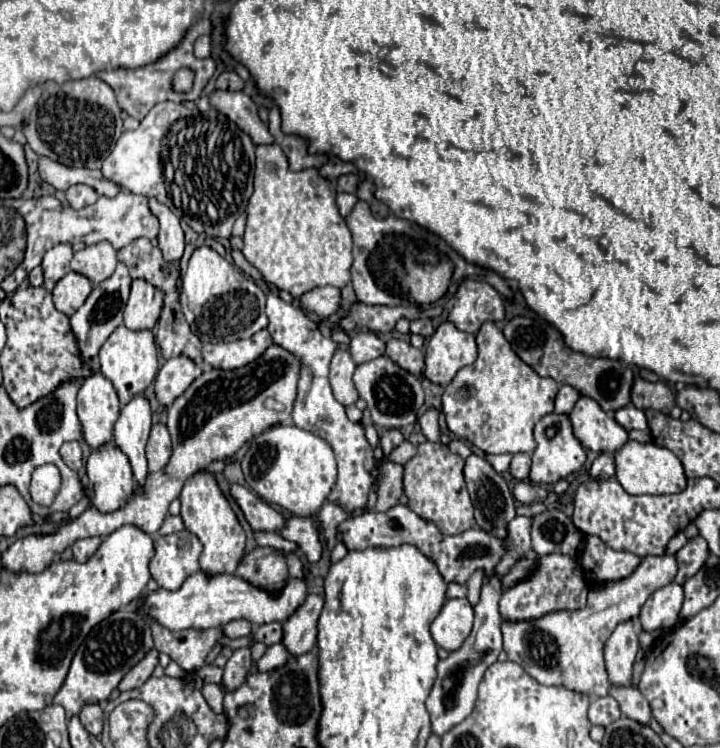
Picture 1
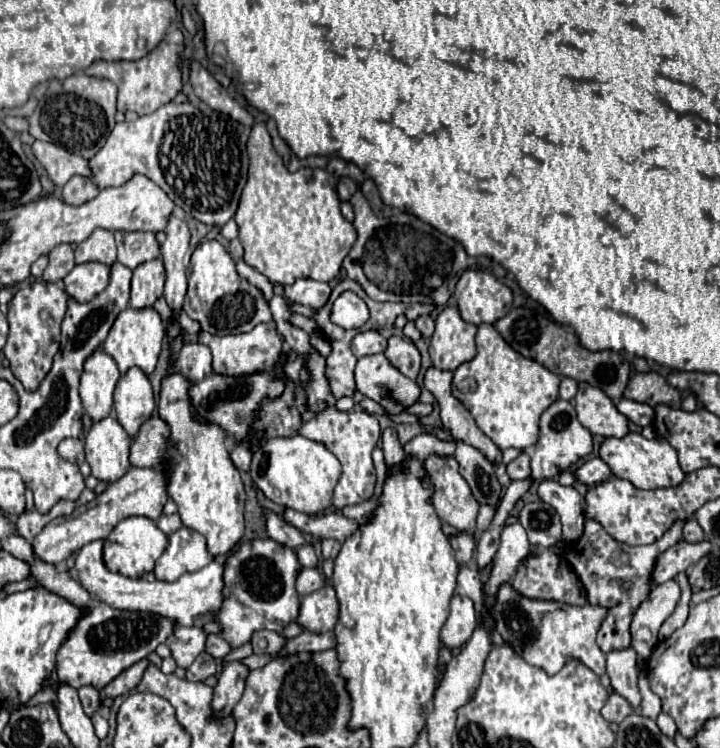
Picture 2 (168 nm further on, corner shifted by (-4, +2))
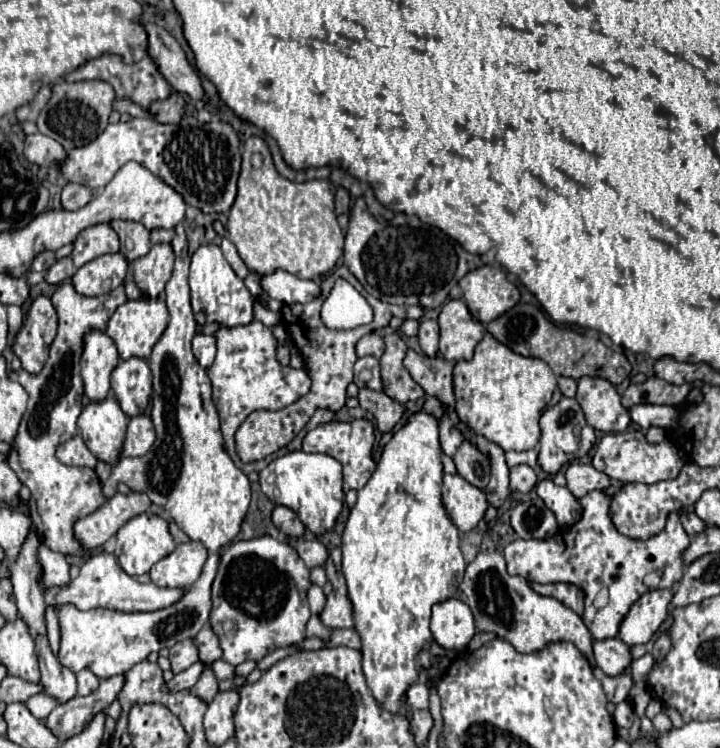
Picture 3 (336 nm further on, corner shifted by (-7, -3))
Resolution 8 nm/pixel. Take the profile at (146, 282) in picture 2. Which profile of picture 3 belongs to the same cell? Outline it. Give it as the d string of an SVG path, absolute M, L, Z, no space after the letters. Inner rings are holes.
M157 244L149 250L145 258L139 258L131 266L133 280L141 294L149 298L157 298L173 270L173 250L169 244Z

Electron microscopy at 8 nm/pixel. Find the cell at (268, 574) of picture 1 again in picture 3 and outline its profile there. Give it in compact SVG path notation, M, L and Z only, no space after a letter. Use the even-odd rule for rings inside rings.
M271 536L233 542L221 556L209 618L213 632L219 636L223 660L235 666L245 660L259 662L275 648L299 644L311 616L305 598L309 586L309 568L285 542Z

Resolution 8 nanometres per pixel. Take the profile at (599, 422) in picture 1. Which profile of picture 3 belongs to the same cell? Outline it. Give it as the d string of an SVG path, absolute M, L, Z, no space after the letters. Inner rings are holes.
M581 378L577 388L577 402L585 412L585 420L591 428L613 434L625 432L631 424L627 408L621 404L611 382L603 378Z

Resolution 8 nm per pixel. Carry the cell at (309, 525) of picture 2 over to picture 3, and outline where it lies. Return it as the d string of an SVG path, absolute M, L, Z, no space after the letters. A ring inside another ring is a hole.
M277 506L273 510L273 524L279 528L281 534L291 538L301 538L305 534L303 522L297 518L297 514L285 506Z

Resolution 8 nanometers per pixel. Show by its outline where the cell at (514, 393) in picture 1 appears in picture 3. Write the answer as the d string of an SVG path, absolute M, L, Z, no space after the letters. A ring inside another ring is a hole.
M489 332L475 346L475 356L469 362L457 362L453 370L457 416L469 424L473 432L509 450L531 450L541 438L539 418L557 394L557 376L539 358L515 354Z

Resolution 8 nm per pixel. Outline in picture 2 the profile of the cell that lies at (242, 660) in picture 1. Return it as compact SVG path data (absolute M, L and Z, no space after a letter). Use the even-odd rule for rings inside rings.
M232 661L224 667L212 697L212 711L216 719L228 717L234 709L234 705L240 701L244 693L244 683L248 677L248 667L244 667L240 661Z

